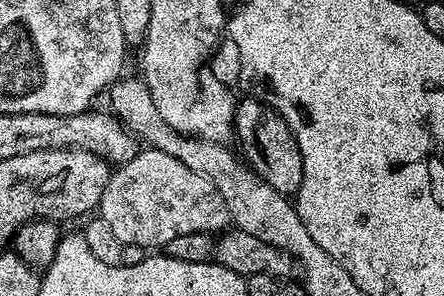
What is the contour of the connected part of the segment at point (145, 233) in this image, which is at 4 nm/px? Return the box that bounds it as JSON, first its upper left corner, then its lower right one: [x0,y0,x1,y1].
[98,149,230,249]

